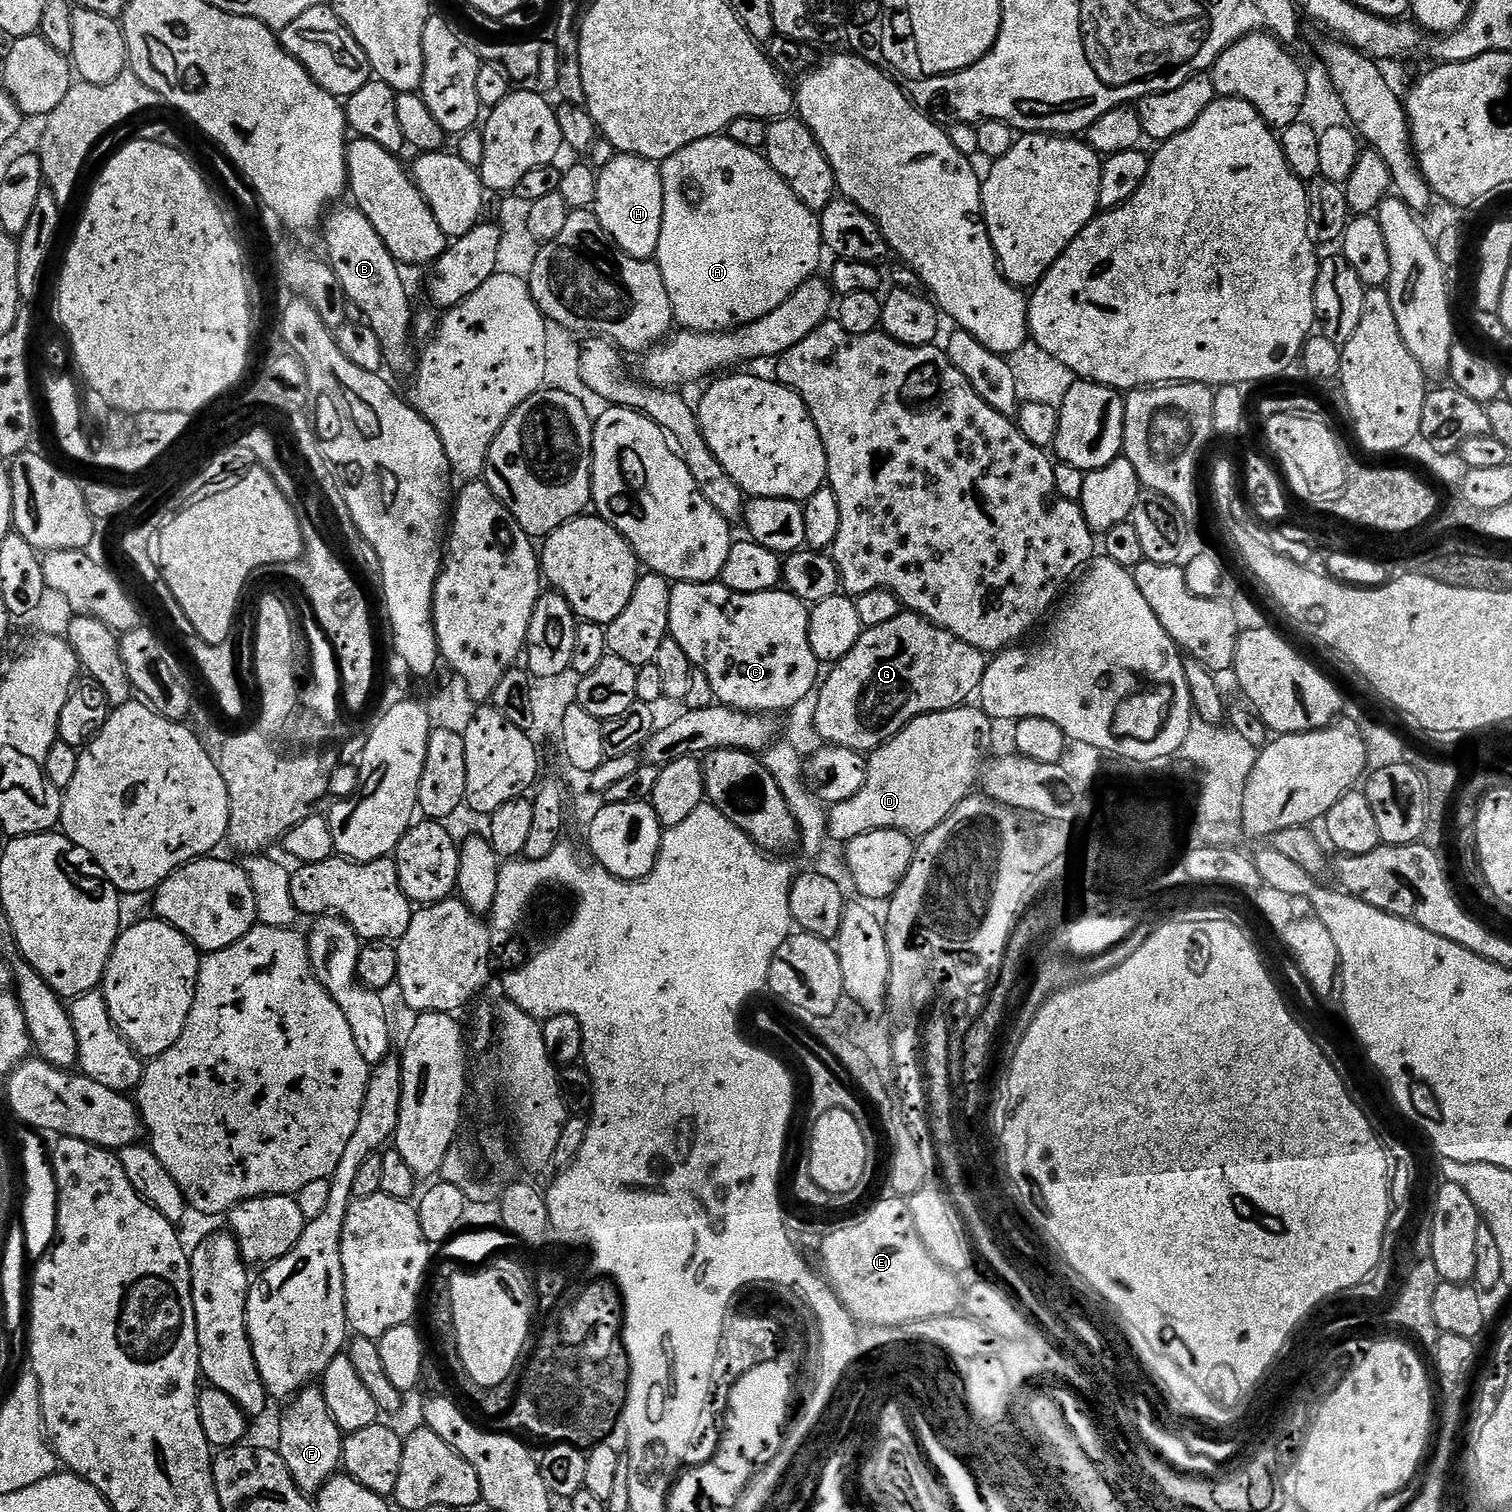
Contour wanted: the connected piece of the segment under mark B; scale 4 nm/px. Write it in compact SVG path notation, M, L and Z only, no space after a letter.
M355 206L335 208L327 213L322 224L324 244L328 247L326 259L332 265L349 305L355 311L357 308L364 312L363 319L374 330L374 334L378 334L384 355L384 368L397 372L400 376L411 377L418 367L418 352L417 349L412 349L412 304L408 301L408 288L400 277L401 265L392 257L390 250L386 250L386 242L378 238L378 230L370 226L370 218L366 218L366 214L362 214Z

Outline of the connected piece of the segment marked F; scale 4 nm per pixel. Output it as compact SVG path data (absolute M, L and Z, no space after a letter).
M323 1387L303 1388L285 1408L288 1409L280 1416L280 1437L274 1441L274 1444L280 1453L282 1462L286 1462L286 1470L290 1470L298 1490L312 1498L319 1494L328 1480L341 1471L345 1433L341 1432L338 1422L334 1422L334 1414L330 1414L330 1406L326 1406Z

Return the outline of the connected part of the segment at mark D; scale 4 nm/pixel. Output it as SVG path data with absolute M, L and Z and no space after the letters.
M961 706L914 717L897 736L886 741L881 748L876 748L867 757L868 777L858 794L846 798L846 802L831 805L827 835L831 839L833 836L840 846L867 832L887 828L907 832L913 838L924 837L969 797L975 789L972 788L975 784L977 787L986 764L984 739L991 734L992 728L993 721L976 706Z

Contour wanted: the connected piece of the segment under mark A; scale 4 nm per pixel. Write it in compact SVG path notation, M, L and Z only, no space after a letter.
M726 134L702 138L702 142L690 142L678 154L666 158L660 164L662 174L662 186L664 187L664 217L662 218L662 234L658 238L658 250L654 257L656 265L662 270L662 282L666 282L666 294L670 294L670 306L675 323L681 329L689 332L730 332L733 328L740 328L743 324L749 324L760 320L770 310L778 310L798 286L802 286L807 280L817 275L816 267L820 264L820 252L825 251L820 218L815 212L811 212L806 205L790 190L786 178L770 166L768 157L757 149L738 146Z

